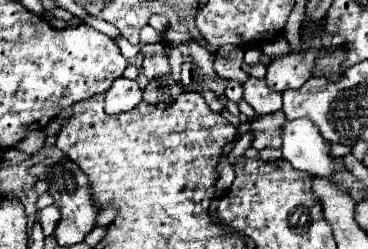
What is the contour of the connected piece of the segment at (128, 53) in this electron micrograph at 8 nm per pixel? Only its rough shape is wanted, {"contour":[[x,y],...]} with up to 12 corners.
{"contour":[[122,35],[114,41],[122,55],[131,59],[139,53],[145,45],[132,45]]}

